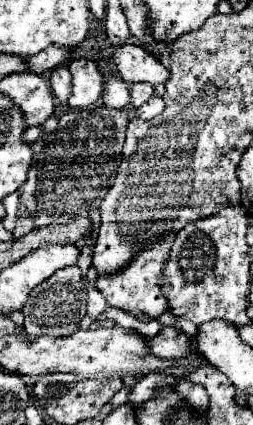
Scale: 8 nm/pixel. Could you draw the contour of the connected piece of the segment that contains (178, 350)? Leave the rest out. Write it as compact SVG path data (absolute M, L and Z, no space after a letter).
M163 327L159 335L145 337L149 343L149 353L157 355L159 359L181 359L189 347L193 347L191 337L181 333L175 327Z

